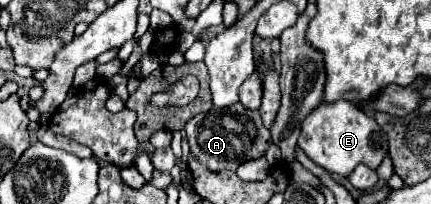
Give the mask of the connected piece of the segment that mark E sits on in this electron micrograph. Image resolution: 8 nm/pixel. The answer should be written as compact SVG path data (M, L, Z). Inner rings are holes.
M348 101L322 103L316 107L302 123L302 133L298 137L298 147L322 169L348 177L356 165L364 163L370 169L378 169L382 159L388 155L388 139L378 123L368 117L362 109Z

